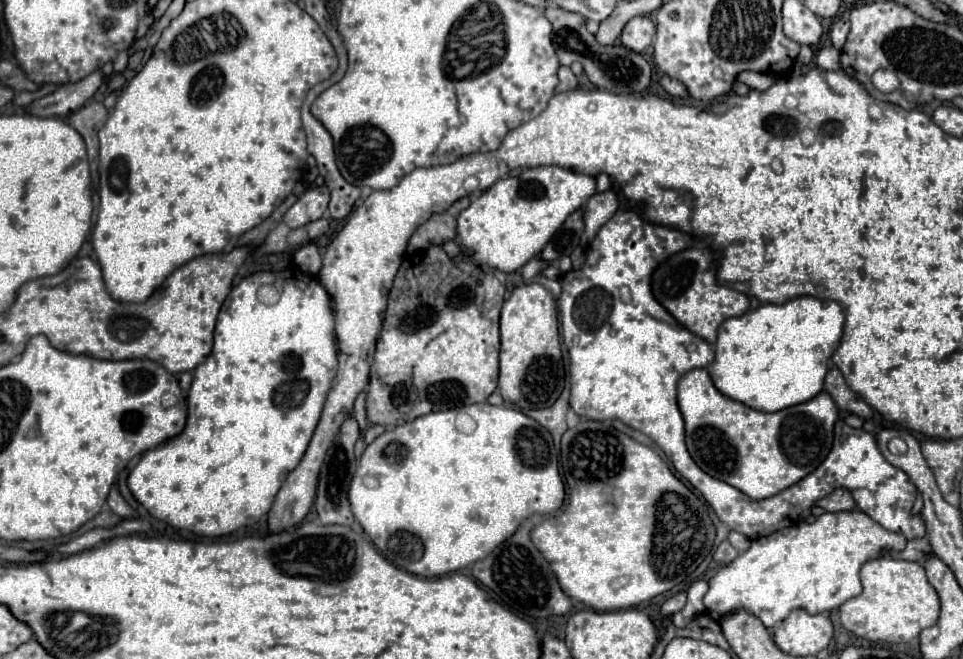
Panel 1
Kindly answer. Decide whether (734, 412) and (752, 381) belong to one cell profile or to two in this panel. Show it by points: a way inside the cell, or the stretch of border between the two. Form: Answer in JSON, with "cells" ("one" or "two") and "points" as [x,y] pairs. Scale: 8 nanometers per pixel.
{"cells":"two","points":[[706,368],[713,380],[714,386],[725,397],[765,413],[776,413],[777,411],[793,407],[793,405],[806,403],[824,390]]}

